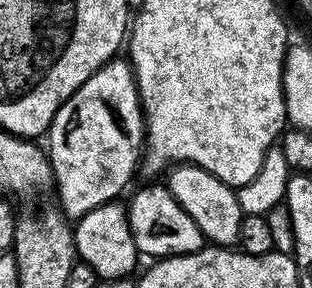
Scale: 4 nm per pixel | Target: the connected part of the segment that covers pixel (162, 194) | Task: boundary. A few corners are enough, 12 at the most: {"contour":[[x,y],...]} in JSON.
{"contour":[[167,185],[126,209],[136,248],[159,260],[206,245]]}

